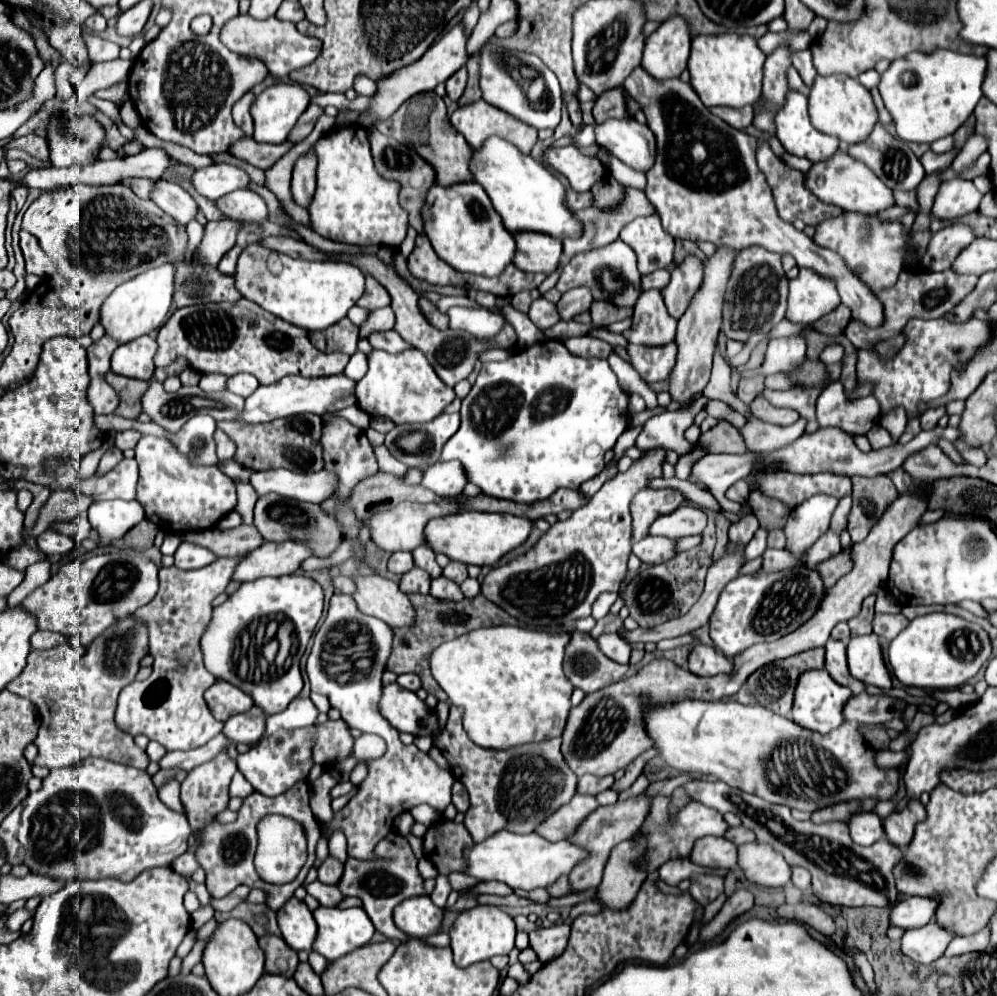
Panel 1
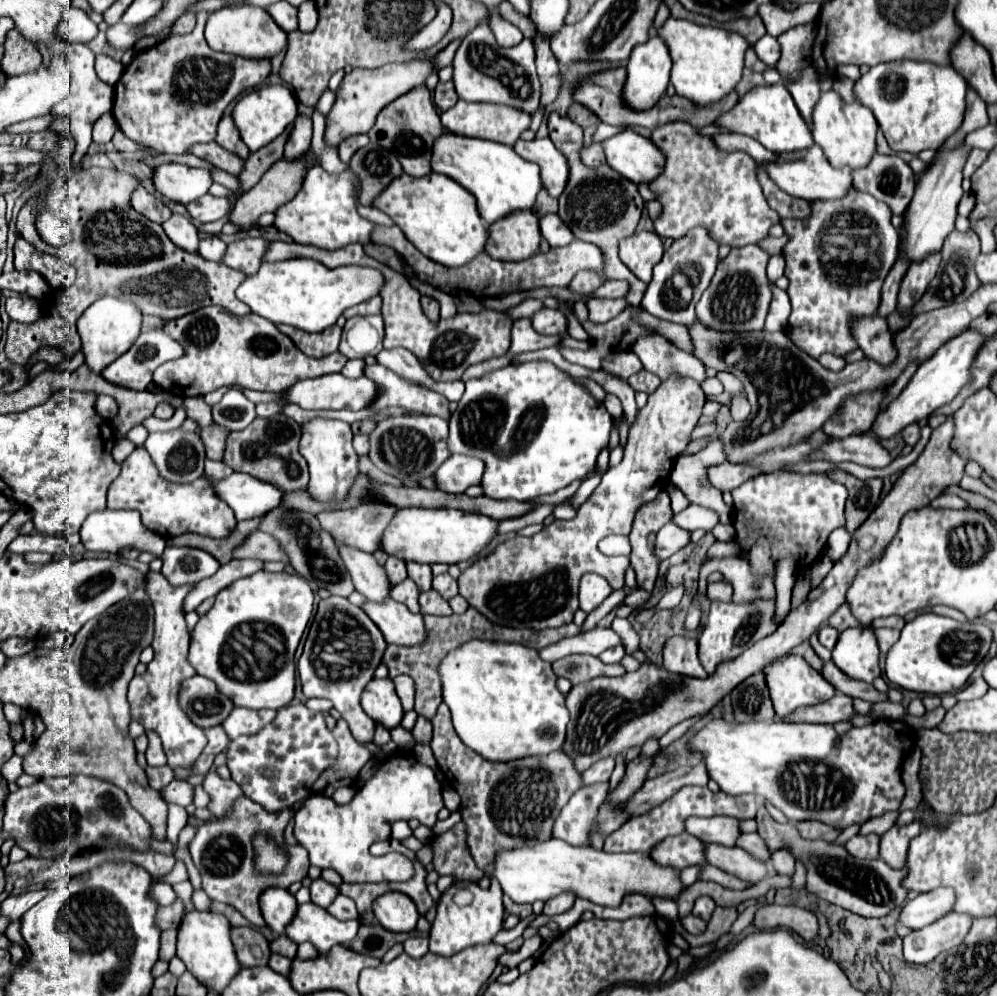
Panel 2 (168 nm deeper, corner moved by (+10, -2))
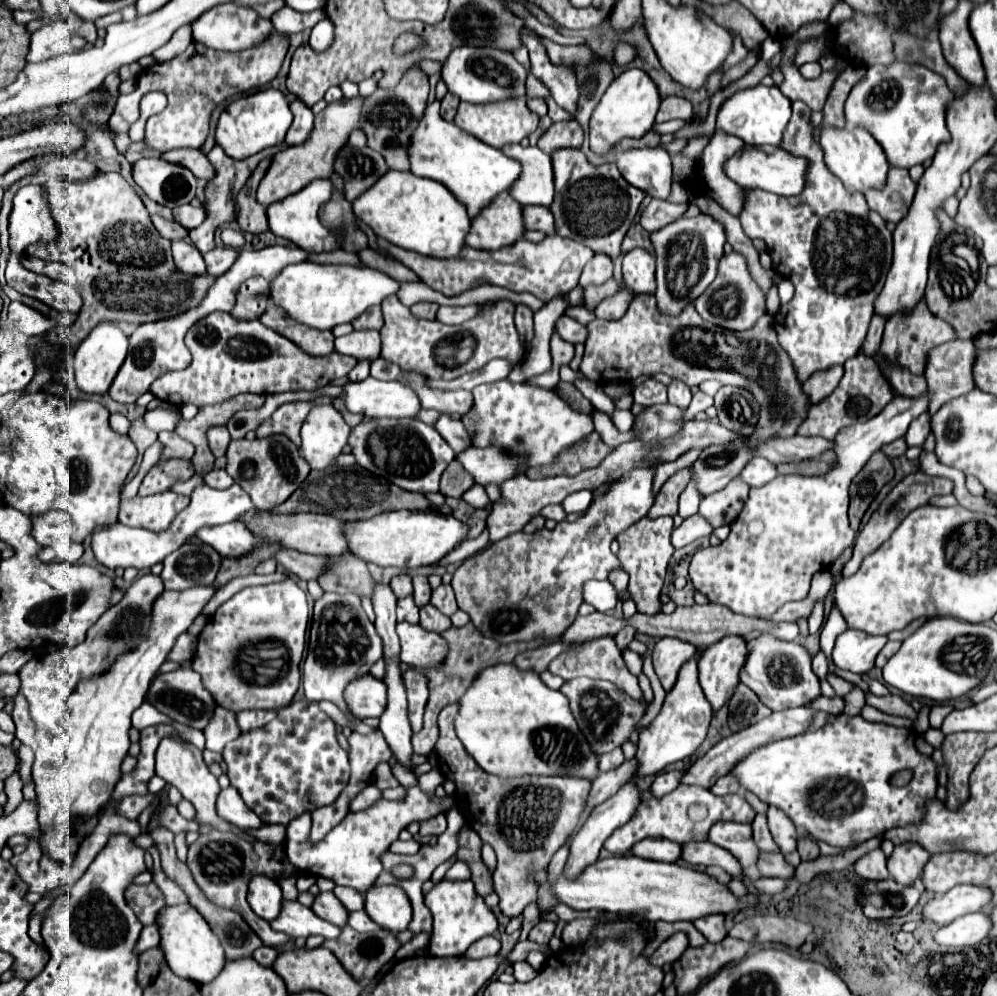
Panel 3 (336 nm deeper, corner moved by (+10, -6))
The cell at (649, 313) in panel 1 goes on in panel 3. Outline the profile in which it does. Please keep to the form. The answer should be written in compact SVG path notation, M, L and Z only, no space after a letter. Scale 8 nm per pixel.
M674 379L672 385L668 387L668 403L676 405L676 407L680 407L680 409L688 409L690 401L692 401L690 389L688 389L684 383L680 383L680 381Z

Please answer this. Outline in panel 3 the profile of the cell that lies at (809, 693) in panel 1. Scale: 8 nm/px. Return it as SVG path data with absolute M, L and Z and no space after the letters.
M758 635L748 641L748 657L740 671L740 681L750 687L758 699L772 711L802 707L820 695L818 677L810 667L812 657L796 641L782 641L774 635Z

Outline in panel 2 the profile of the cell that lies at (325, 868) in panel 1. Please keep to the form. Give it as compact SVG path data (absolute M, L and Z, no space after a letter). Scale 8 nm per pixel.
M318 877L310 885L310 893L312 893L312 903L316 903L320 907L328 907L332 903L332 897L338 893L338 887L324 881L322 877Z

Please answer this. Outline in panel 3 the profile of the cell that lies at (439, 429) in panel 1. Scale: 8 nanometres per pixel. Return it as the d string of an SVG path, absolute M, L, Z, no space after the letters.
M364 417L356 427L352 427L348 445L360 467L416 493L436 493L440 489L442 471L454 459L454 451L440 433L418 419Z

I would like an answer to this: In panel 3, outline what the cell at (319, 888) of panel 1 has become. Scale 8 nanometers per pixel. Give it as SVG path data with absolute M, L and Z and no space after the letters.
M352 911L350 913L350 919L348 919L348 925L360 933L372 933L372 931L378 931L382 929L380 925L376 925L368 915L366 911Z

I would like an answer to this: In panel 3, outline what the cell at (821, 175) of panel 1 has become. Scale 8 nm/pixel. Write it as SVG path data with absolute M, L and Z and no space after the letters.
M744 145L744 149L740 153L736 153L734 157L730 157L724 163L724 175L730 177L732 181L736 181L740 187L744 189L764 189L776 195L796 195L804 189L804 173L806 173L806 165L808 161L800 159L800 157L792 157L792 153L784 153L784 149L780 147L772 147L772 145Z

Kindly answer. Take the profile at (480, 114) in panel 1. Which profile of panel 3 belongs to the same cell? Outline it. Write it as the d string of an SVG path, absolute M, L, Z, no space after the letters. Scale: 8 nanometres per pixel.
M510 97L504 101L494 101L494 103L460 103L458 113L454 123L464 129L466 133L472 133L480 141L488 143L490 147L500 149L506 143L520 143L524 137L536 131L538 127L538 115L528 109L526 97Z

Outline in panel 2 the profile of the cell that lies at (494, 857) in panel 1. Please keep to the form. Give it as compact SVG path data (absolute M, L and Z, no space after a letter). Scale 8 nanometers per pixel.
M548 839L532 847L524 845L516 849L500 849L496 851L492 871L488 871L488 875L500 883L502 891L514 903L534 903L538 899L548 901L562 891L574 891L576 897L616 907L626 893L642 893L650 899L656 895L676 899L684 889L678 871L672 871L672 867L660 867L642 853L606 853L596 851L590 845L574 847L560 839Z

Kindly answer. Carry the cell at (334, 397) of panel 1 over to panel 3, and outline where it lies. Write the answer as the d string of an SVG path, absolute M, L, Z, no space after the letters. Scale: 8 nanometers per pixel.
M368 377L360 383L348 383L342 393L348 411L368 417L416 417L420 399L414 389L400 381L378 381Z

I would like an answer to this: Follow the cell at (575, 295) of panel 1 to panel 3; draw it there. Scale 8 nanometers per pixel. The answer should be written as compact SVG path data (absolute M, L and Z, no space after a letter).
M594 253L592 261L586 263L584 271L582 271L582 277L580 277L580 285L586 287L590 283L604 283L612 277L612 259L604 253Z

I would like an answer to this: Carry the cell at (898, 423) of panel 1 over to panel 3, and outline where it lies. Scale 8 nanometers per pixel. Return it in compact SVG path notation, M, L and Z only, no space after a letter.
M924 299L920 301L920 305L916 305L916 309L908 315L894 315L888 319L886 323L886 329L884 329L884 337L882 337L882 345L878 349L878 353L882 353L890 363L896 363L898 367L904 367L908 369L912 375L922 375L924 373L924 365L926 365L926 355L928 355L928 349L940 345L940 343L946 343L946 341L952 341L956 339L952 327L934 317Z

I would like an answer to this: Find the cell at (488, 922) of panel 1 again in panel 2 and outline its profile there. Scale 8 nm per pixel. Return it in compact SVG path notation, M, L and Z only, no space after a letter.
M466 883L460 887L468 887L474 893L474 905L458 907L452 903L452 887L442 895L438 903L438 913L430 929L430 951L442 957L450 957L460 953L466 947L474 945L488 945L502 929L504 921L504 907L502 907L502 889L500 885L492 883L488 889L480 889L476 883Z

